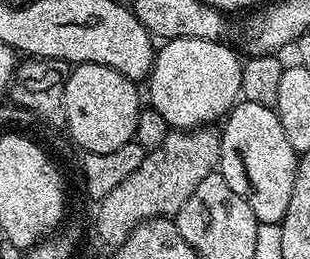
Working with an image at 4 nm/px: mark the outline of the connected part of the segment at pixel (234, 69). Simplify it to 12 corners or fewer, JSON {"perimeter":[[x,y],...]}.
{"perimeter":[[165,40],[149,104],[175,130],[221,120],[243,60],[225,42]]}

